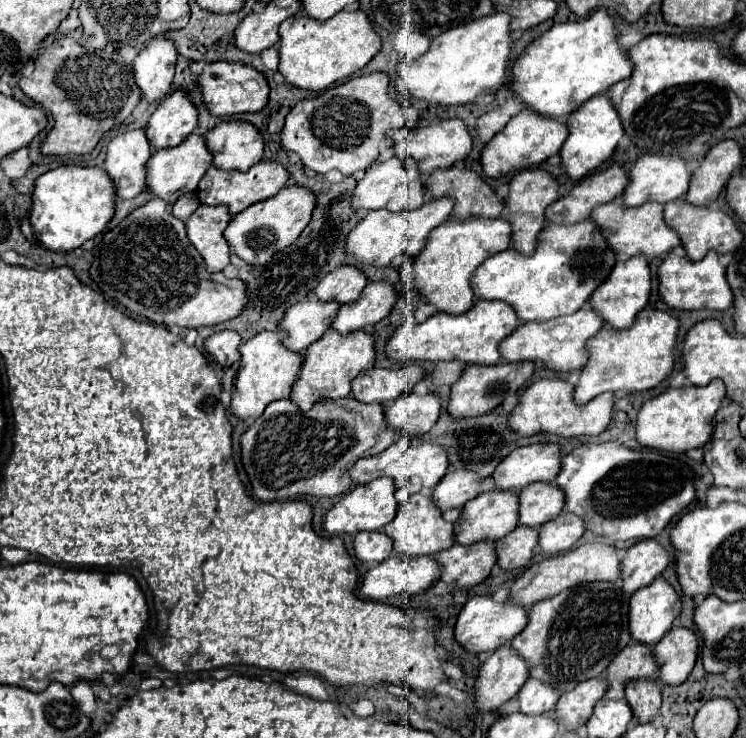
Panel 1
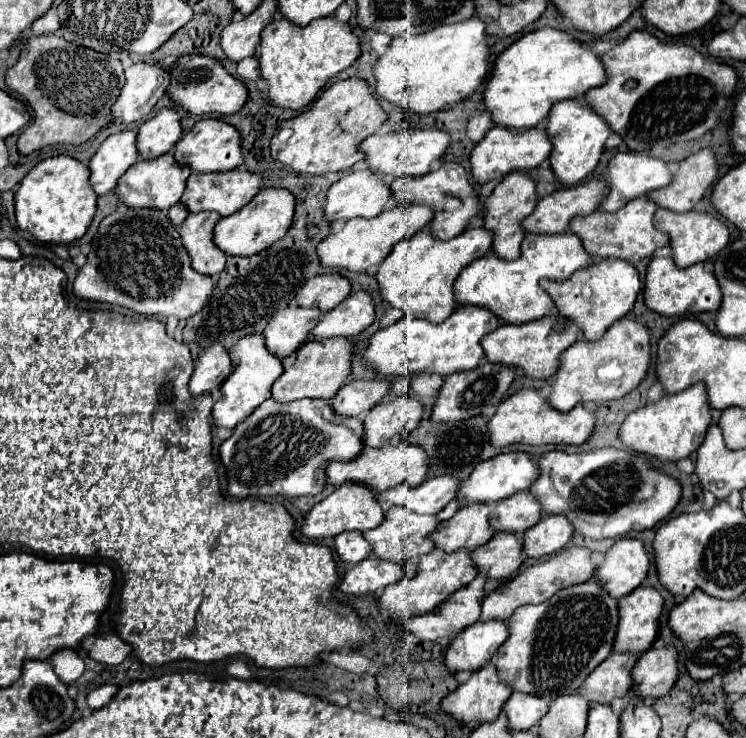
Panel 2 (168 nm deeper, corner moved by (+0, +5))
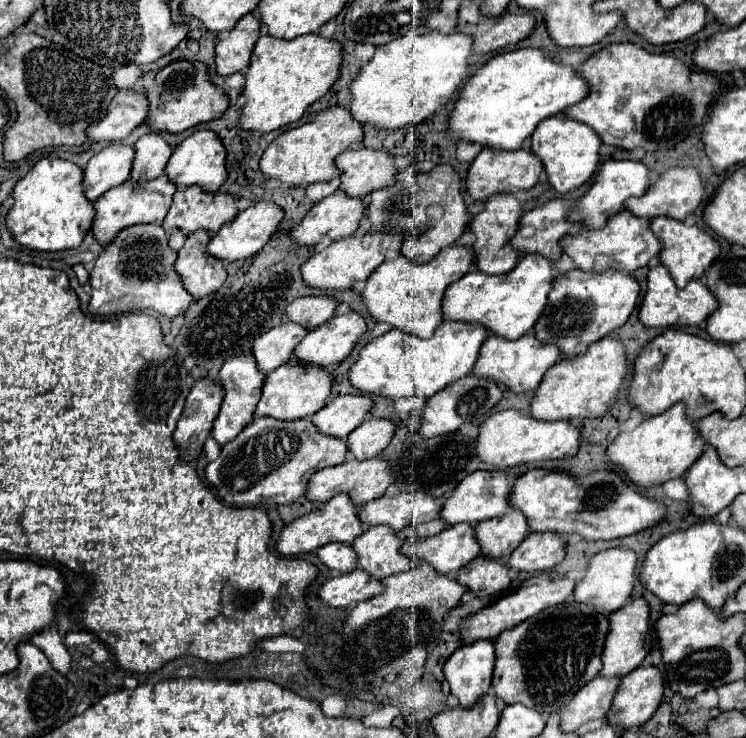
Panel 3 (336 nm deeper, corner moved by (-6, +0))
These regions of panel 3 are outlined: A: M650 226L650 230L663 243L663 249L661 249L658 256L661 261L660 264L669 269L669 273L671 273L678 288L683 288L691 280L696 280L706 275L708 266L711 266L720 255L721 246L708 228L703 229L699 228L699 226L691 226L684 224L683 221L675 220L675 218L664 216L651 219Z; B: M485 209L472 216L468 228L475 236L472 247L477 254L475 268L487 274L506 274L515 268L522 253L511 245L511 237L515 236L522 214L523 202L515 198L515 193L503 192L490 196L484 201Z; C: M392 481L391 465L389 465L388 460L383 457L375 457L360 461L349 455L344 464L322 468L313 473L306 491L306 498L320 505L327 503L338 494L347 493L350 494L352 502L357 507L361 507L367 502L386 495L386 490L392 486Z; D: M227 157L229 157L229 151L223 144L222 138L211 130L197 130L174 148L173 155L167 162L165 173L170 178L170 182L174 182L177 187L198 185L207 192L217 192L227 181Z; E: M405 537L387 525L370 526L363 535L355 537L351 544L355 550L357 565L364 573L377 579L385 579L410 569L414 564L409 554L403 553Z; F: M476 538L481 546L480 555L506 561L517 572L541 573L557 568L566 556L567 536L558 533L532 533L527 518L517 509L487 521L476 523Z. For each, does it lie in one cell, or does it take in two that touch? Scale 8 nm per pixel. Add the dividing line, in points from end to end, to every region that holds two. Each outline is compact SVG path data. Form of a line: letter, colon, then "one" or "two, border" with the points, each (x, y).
A: one
B: one
C: one
D: one
E: one
F: two, border (531, 532), (510, 552), (505, 558), (506, 560)

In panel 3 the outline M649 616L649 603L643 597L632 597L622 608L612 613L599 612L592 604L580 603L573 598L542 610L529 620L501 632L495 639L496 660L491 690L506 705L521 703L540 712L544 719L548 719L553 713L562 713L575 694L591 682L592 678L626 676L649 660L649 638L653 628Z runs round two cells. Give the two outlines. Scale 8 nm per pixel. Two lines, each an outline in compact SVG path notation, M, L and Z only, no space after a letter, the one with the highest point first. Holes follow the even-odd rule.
M632 597L622 608L610 613L610 630L603 650L603 669L600 672L600 676L626 676L649 660L648 654L651 647L649 638L653 628L649 616L649 603L643 597Z
M573 598L562 604L542 610L529 618L501 632L495 639L495 667L493 669L491 690L497 699L508 704L521 703L531 710L540 712L544 719L553 713L562 713L575 694L592 678L600 676L603 669L603 650L610 630L610 613L599 612L589 603L578 602Z

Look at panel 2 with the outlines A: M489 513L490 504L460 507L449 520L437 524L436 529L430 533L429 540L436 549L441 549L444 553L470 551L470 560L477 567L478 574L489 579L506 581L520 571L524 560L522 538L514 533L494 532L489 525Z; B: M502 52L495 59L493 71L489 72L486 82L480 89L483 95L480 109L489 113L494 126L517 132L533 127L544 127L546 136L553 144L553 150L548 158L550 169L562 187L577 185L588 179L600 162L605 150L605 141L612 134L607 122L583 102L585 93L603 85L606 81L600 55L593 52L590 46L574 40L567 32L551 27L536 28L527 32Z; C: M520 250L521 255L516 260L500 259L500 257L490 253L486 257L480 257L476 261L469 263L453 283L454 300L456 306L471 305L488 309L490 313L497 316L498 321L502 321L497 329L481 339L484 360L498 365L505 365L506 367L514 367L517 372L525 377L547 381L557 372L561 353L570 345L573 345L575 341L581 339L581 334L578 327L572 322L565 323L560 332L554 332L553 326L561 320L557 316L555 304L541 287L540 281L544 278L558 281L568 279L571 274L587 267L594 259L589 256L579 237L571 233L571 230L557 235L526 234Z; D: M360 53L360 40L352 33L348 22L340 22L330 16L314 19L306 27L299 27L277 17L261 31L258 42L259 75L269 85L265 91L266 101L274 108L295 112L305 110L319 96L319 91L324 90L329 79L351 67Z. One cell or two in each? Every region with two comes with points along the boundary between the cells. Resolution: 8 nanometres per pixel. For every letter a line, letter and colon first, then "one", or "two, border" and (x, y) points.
A: two, border (494, 532), (483, 544), (470, 551)
B: two, border (582, 99), (566, 98), (556, 102), (545, 115), (544, 126)
C: two, border (556, 314), (550, 313), (522, 324), (502, 324)
D: one

